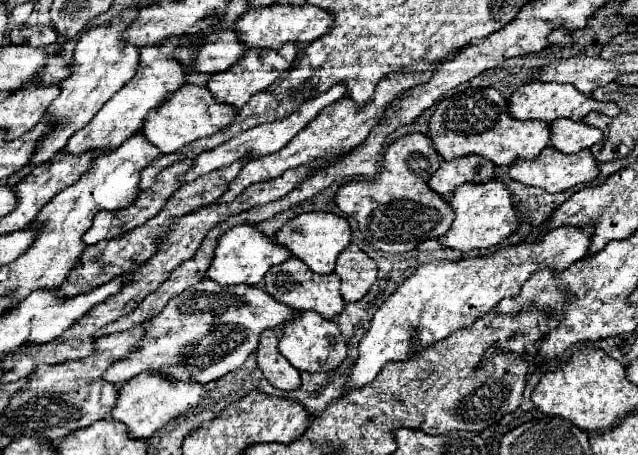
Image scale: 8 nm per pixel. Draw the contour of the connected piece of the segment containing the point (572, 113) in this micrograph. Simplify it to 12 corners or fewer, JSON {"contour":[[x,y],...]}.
{"contour":[[526,83],[508,99],[514,119],[582,121],[590,111],[616,117],[562,83]]}

